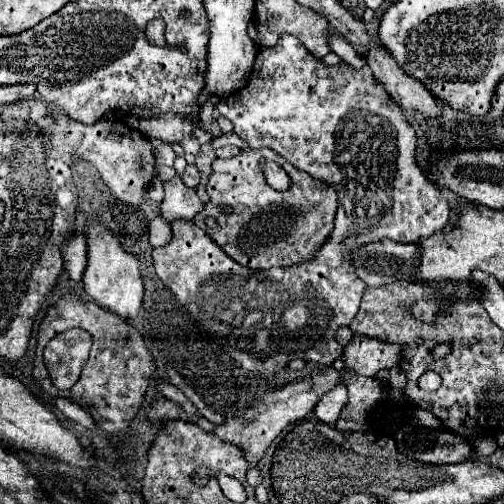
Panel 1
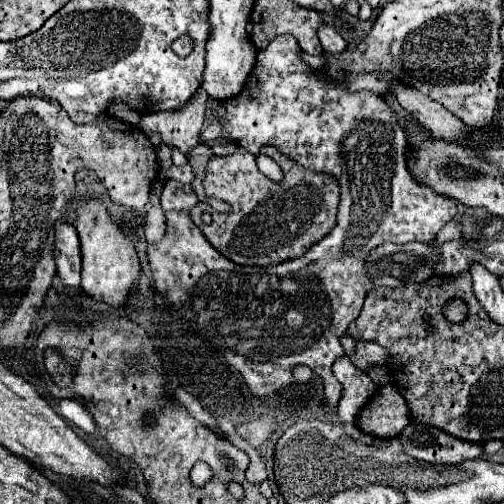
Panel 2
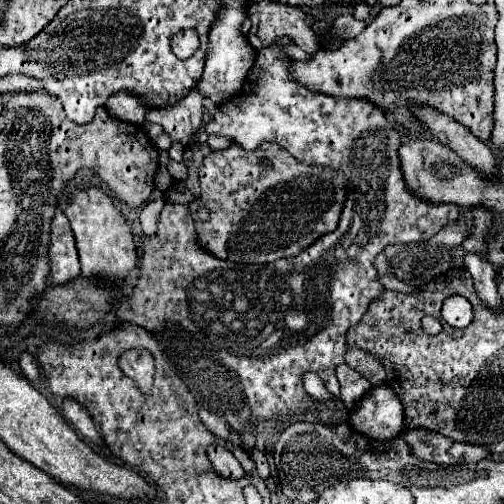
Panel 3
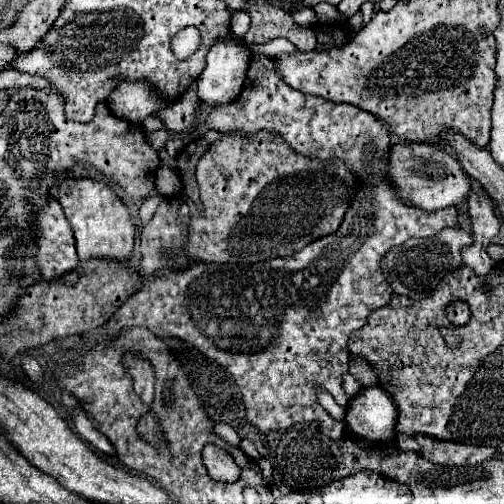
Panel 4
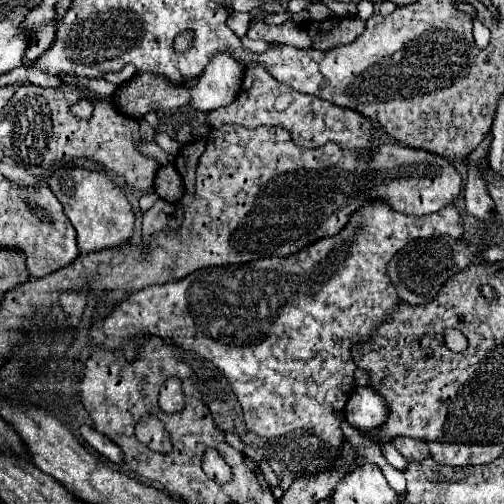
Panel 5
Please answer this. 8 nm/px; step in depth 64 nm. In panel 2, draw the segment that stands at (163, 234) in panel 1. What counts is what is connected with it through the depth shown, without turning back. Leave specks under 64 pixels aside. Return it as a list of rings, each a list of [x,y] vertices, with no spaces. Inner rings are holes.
[[[154,206],[148,214],[146,214],[146,224],[144,224],[144,230],[146,230],[146,240],[150,244],[156,244],[164,238],[164,226],[166,226],[166,220],[164,220],[164,212],[160,206]]]

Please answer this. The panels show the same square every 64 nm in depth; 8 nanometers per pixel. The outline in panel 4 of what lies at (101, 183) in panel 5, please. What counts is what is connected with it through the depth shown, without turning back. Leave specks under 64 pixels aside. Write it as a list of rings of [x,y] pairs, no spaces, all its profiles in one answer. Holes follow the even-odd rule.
[[[66,178],[58,184],[58,200],[64,208],[66,218],[72,224],[80,262],[90,258],[128,262],[132,258],[136,230],[130,220],[128,208],[120,202],[120,198],[114,194],[112,188],[108,188],[104,182]]]

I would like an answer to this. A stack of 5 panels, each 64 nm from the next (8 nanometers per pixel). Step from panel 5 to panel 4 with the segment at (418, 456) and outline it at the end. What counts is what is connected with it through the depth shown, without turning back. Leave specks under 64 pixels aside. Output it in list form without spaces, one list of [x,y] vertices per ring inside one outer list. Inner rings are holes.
[[[397,434],[395,441],[398,448],[402,448],[402,450],[414,450],[414,452],[418,452],[418,448],[420,448],[418,442],[413,437],[405,434]]]

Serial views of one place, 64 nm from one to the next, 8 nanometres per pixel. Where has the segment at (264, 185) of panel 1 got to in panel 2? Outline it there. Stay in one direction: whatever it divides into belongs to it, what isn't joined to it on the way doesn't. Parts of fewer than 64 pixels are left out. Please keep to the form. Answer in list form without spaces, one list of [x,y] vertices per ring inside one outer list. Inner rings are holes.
[[[238,148],[232,156],[214,156],[208,162],[204,178],[206,196],[228,202],[230,212],[220,214],[212,206],[200,204],[190,212],[190,216],[208,238],[208,242],[236,264],[272,266],[300,258],[314,244],[318,244],[336,224],[336,208],[340,200],[336,178],[308,172],[278,150],[276,162],[284,170],[282,184],[274,184],[272,180],[262,176],[256,166],[256,154],[246,152],[244,148]],[[202,212],[212,214],[212,224],[202,222]]]

